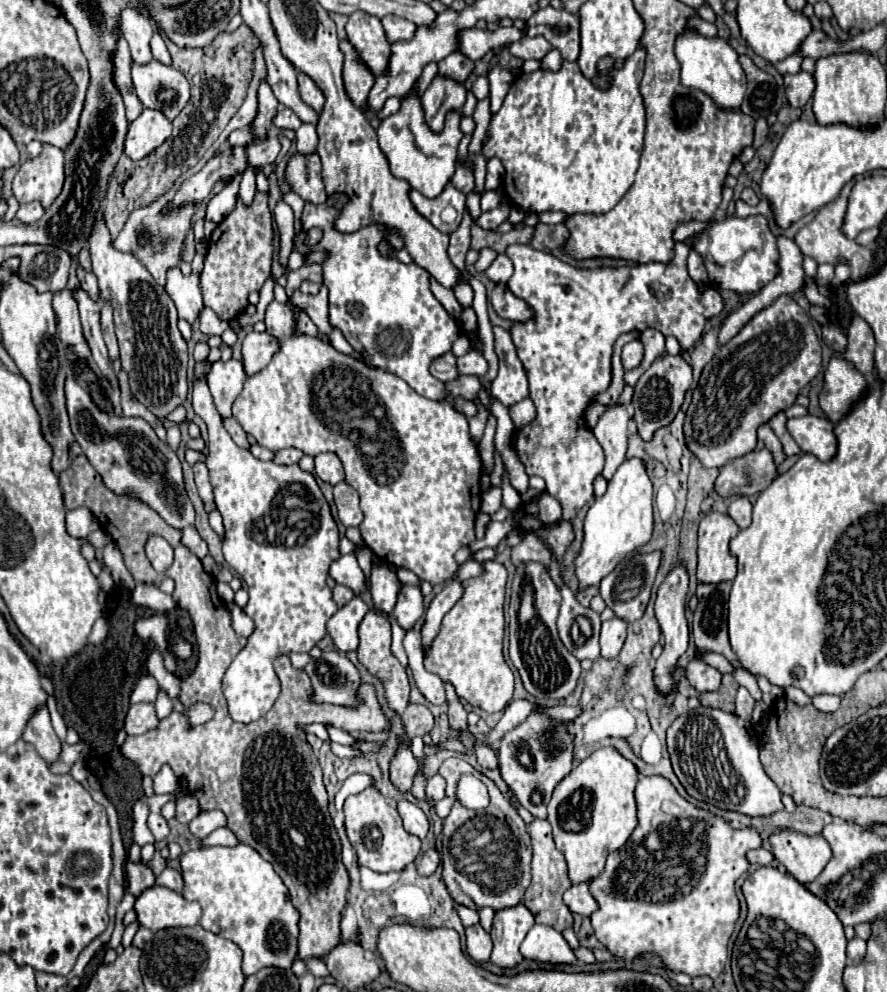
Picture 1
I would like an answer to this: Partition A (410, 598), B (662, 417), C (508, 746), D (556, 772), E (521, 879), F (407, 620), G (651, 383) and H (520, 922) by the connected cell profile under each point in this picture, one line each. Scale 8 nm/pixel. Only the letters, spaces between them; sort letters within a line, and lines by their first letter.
A F
B G
C D
E
H

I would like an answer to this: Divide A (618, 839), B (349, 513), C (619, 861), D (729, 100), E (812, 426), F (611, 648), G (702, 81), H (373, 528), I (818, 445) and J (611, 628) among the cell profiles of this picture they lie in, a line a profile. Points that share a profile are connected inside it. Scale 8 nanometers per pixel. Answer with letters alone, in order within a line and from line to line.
A
B
C
D G
E I
F J
H

